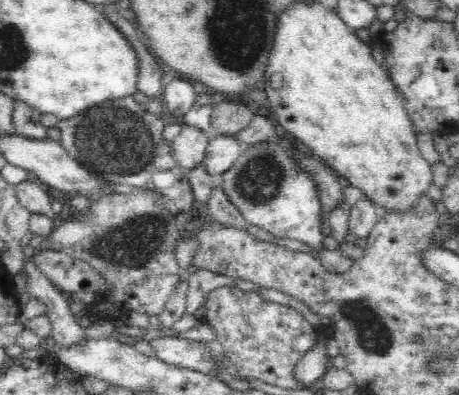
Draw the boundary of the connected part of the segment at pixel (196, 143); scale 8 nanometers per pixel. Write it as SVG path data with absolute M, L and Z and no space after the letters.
M181 121L181 131L170 143L171 152L176 163L184 169L191 170L202 165L206 157L209 138L202 130Z

